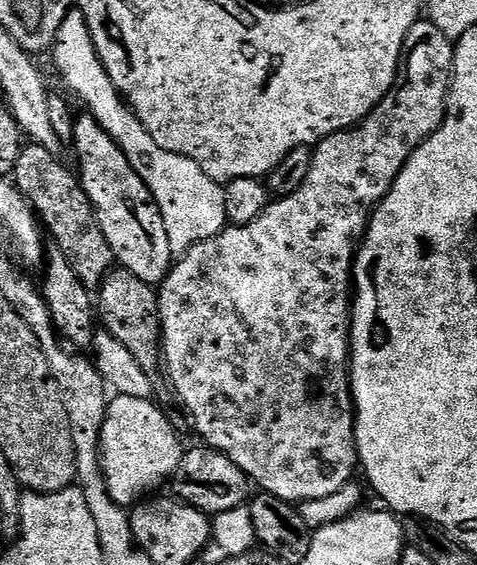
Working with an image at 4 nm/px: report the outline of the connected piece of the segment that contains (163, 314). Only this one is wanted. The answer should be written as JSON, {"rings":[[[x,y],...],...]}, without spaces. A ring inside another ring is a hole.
{"rings":[[[421,20],[414,24],[414,28],[410,28],[410,32],[404,41],[402,48],[402,56],[400,57],[400,70],[396,73],[396,82],[390,88],[390,92],[381,100],[375,108],[368,113],[359,126],[353,126],[350,130],[339,130],[337,134],[332,134],[328,138],[324,138],[321,142],[316,143],[312,152],[312,163],[310,164],[310,173],[307,174],[302,188],[298,188],[298,192],[294,192],[285,198],[276,198],[269,201],[268,206],[262,212],[262,216],[258,216],[258,220],[254,220],[245,226],[227,225],[224,231],[218,236],[214,236],[210,240],[202,240],[194,248],[187,250],[185,254],[179,255],[178,261],[173,265],[172,270],[167,278],[160,283],[158,287],[158,297],[160,299],[160,337],[162,339],[162,366],[166,371],[167,381],[170,383],[171,389],[176,390],[176,394],[180,397],[182,405],[188,409],[188,414],[192,417],[192,422],[196,425],[196,430],[201,434],[203,441],[207,445],[212,446],[215,450],[220,450],[223,454],[228,454],[230,460],[234,460],[234,464],[238,464],[238,468],[242,468],[242,472],[253,483],[260,485],[259,489],[266,494],[273,494],[282,500],[293,504],[308,503],[318,500],[320,497],[330,496],[331,493],[337,493],[344,485],[351,483],[354,476],[352,473],[357,473],[358,470],[358,455],[356,452],[356,403],[352,400],[352,380],[350,377],[350,335],[352,333],[352,300],[354,297],[354,263],[356,261],[356,252],[360,249],[360,243],[364,237],[364,233],[368,231],[368,222],[372,218],[372,214],[379,206],[381,200],[390,192],[390,188],[394,184],[394,180],[402,172],[404,165],[410,160],[412,153],[423,144],[427,138],[431,136],[437,128],[444,122],[444,115],[448,105],[448,91],[452,81],[452,62],[456,59],[456,48],[453,39],[446,36],[446,32],[442,32],[442,28],[438,28],[430,20]]]}

